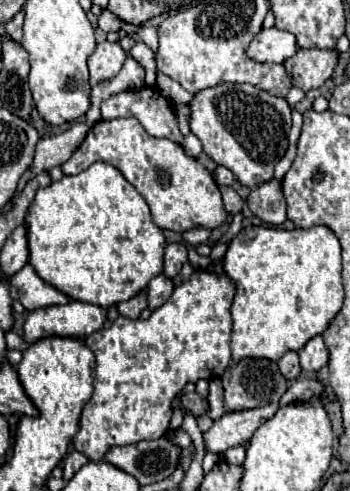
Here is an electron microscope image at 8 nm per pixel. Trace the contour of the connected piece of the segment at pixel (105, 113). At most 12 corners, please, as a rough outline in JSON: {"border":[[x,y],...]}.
{"border":[[158,88],[126,90],[102,102],[102,120],[138,118],[150,136],[184,136]]}

